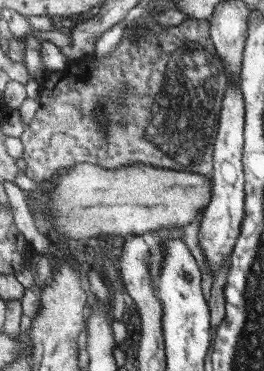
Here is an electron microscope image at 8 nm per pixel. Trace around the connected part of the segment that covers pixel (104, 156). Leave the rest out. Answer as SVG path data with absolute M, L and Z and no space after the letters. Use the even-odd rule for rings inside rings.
M191 17L178 26L164 28L167 33L126 26L115 52L102 58L87 55L59 71L48 71L39 88L39 108L20 136L23 158L27 163L25 175L39 182L49 181L58 172L81 162L97 164L105 169L145 163L179 172L195 172L212 182L213 145L228 79L224 77L222 60L216 54L210 37L210 25L210 19ZM113 97L121 103L122 122L111 122L104 110L105 101Z

